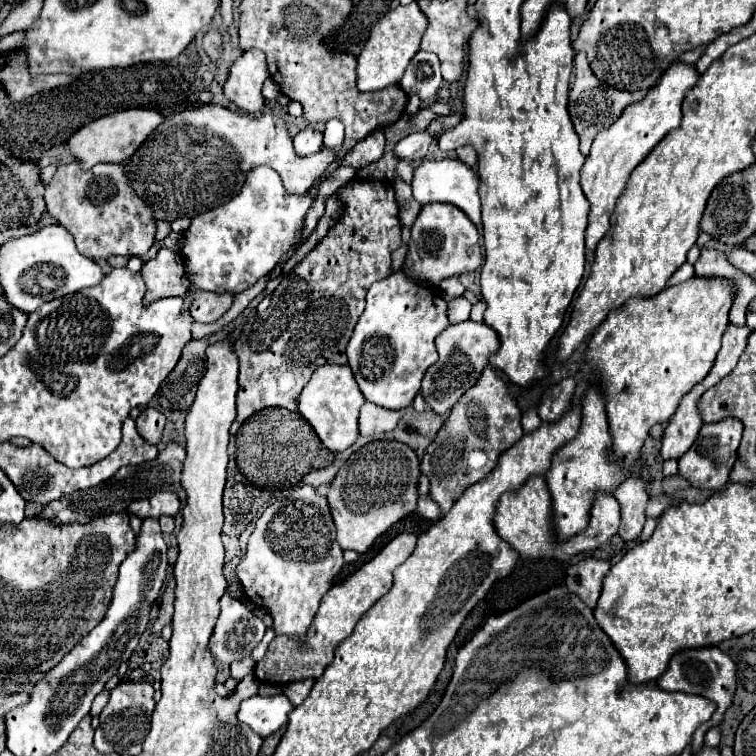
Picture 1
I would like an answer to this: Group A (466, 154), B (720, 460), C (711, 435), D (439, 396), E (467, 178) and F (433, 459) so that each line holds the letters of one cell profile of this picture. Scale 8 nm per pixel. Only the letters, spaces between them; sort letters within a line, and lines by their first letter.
A
B C
D
E
F

